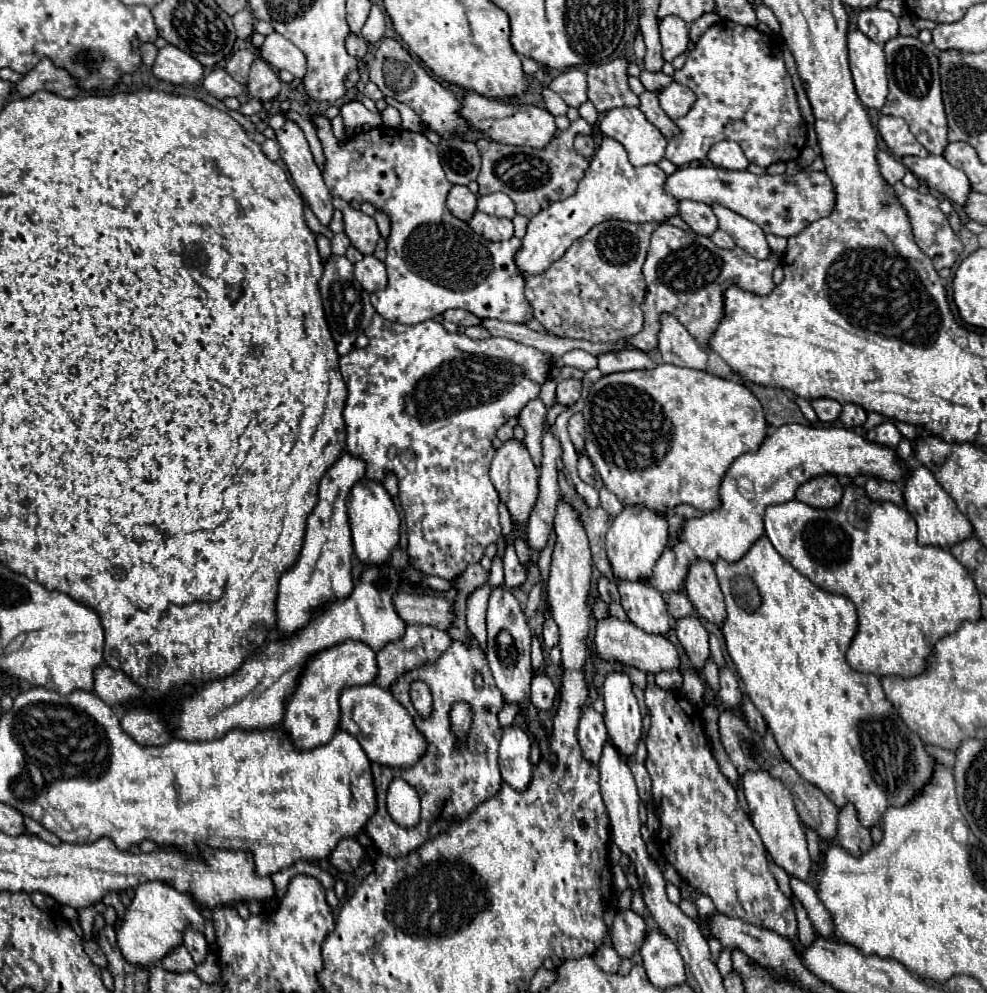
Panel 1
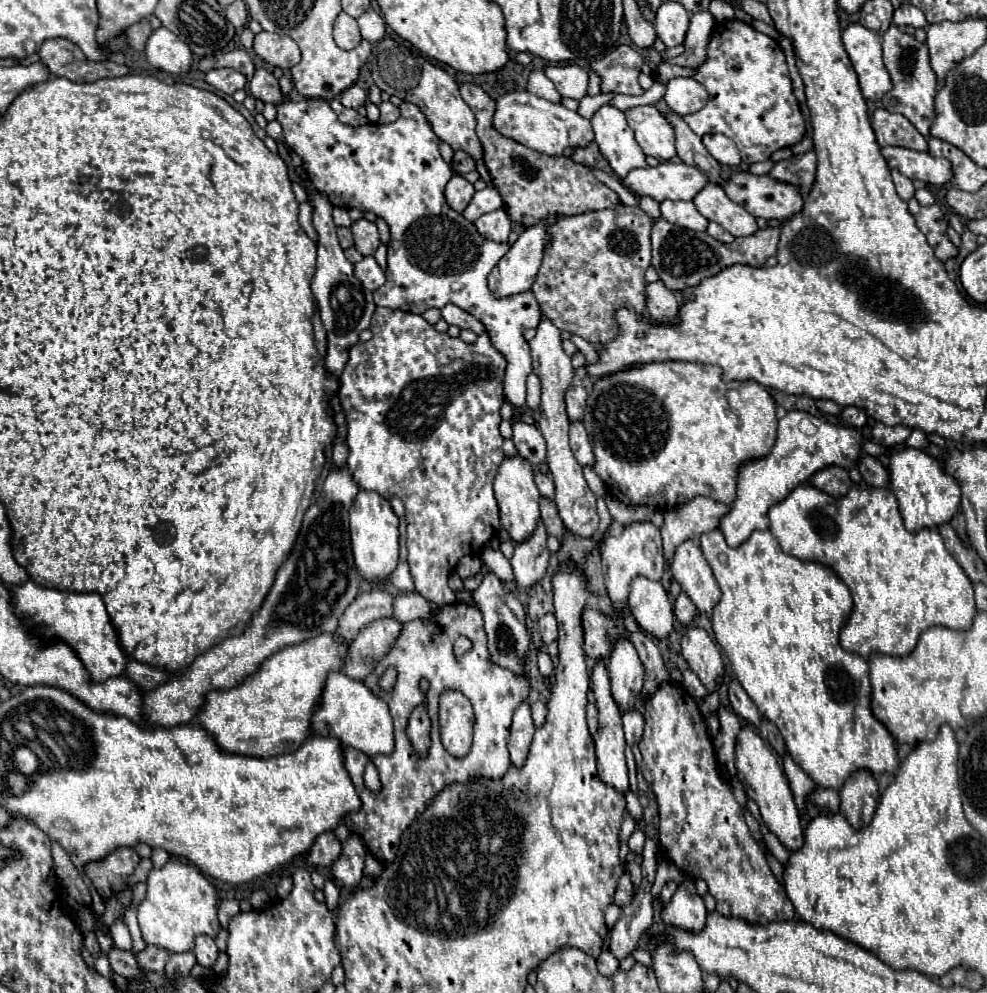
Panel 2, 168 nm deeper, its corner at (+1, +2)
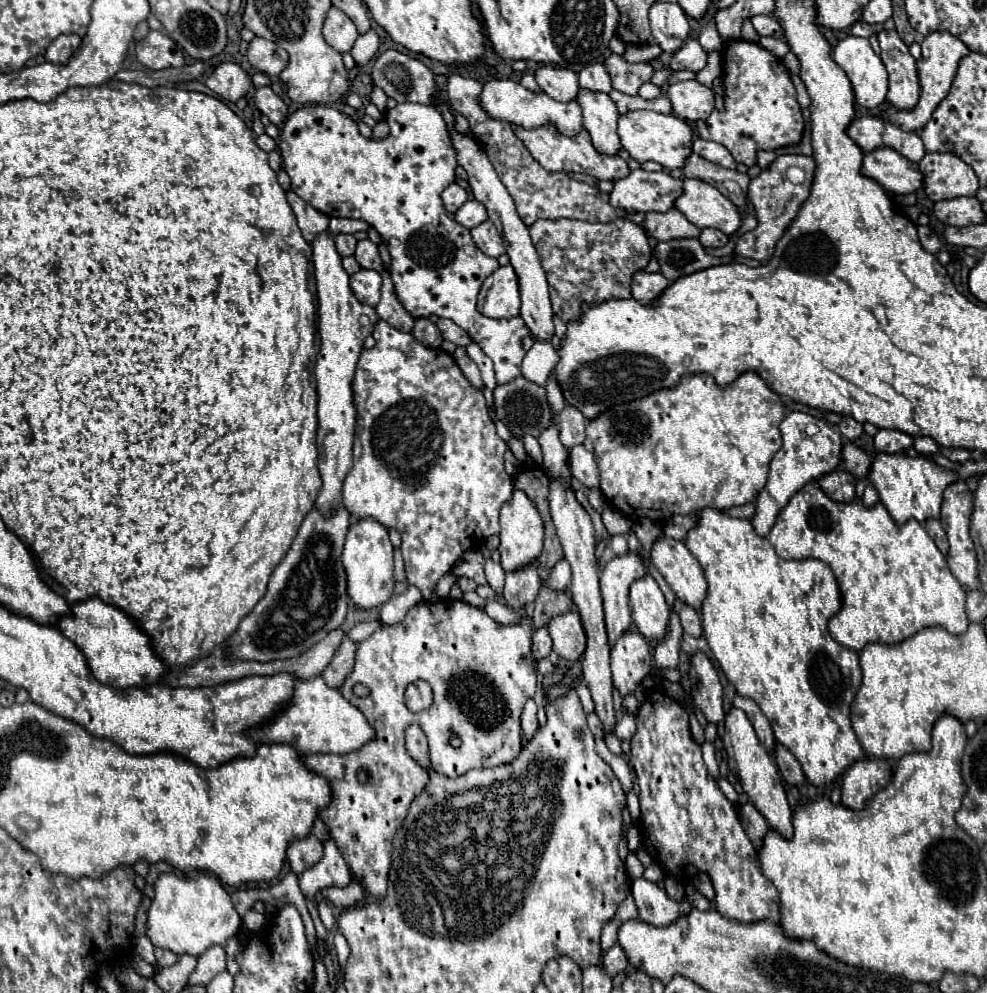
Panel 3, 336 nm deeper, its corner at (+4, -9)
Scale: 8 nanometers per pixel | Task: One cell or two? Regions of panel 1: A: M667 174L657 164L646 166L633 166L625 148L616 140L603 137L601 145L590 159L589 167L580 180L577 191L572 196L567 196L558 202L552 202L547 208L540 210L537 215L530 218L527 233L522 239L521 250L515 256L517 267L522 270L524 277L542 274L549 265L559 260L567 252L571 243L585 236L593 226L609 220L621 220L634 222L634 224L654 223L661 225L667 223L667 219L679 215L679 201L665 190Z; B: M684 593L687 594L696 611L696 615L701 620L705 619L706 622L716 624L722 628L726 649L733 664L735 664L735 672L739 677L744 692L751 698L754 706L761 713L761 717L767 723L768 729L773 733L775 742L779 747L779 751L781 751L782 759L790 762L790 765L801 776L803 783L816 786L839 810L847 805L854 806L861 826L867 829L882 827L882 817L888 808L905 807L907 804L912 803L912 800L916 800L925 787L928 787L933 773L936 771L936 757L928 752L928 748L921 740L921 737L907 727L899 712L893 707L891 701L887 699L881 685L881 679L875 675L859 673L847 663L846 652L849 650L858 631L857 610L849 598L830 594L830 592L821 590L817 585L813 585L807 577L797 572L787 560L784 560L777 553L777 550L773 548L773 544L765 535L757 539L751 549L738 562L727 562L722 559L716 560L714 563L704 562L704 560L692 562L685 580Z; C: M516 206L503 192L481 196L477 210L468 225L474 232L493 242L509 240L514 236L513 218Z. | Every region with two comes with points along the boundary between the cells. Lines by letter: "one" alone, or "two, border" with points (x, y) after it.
A: one
B: two, border (713, 563), (718, 584), (723, 594), (726, 611), (726, 618), (721, 627)
C: two, border (477, 210), (479, 209), (499, 217), (507, 217), (511, 221)

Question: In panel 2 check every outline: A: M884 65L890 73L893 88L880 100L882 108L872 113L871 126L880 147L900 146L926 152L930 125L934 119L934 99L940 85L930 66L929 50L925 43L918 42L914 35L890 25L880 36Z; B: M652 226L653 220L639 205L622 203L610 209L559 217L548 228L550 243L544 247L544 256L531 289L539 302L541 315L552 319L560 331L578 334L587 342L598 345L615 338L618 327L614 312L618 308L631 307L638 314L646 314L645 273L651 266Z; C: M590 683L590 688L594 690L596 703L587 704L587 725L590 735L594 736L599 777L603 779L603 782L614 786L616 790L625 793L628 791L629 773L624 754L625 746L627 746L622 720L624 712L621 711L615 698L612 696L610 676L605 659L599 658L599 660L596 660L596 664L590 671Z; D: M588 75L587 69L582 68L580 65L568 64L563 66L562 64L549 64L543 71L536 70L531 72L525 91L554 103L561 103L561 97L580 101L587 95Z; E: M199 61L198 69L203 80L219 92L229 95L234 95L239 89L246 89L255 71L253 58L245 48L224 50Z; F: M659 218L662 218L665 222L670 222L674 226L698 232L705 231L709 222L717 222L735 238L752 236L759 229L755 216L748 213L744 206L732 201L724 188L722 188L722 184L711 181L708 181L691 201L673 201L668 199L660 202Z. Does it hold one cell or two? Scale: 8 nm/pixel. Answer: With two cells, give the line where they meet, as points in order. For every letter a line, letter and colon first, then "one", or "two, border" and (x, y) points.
A: two, border (882, 107), (896, 113), (901, 113), (927, 138)
B: one
C: two, border (595, 704), (598, 712), (598, 722), (594, 736)
D: two, border (543, 71), (552, 82), (560, 97)
E: two, border (203, 75), (209, 69), (215, 67), (232, 67), (238, 70), (247, 80)
F: two, border (691, 200), (693, 205), (709, 221)

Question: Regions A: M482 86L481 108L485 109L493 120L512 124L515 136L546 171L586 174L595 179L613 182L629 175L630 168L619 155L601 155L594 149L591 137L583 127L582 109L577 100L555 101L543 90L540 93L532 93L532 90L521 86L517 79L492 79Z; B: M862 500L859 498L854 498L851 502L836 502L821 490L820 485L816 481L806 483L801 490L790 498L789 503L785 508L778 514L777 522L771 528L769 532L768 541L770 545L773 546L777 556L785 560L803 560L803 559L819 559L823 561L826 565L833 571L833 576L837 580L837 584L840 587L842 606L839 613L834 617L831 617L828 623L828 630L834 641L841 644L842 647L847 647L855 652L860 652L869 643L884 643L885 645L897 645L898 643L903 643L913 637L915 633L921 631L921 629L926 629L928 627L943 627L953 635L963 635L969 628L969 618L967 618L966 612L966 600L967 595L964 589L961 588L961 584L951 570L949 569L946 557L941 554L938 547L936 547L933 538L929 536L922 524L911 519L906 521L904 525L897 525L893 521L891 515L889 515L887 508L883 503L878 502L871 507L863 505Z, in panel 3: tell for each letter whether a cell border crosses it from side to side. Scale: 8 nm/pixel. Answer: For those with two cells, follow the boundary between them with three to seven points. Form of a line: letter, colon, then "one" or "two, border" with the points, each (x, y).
A: two, border (512, 125), (534, 128), (549, 123), (559, 132), (569, 136), (583, 129)
B: one

